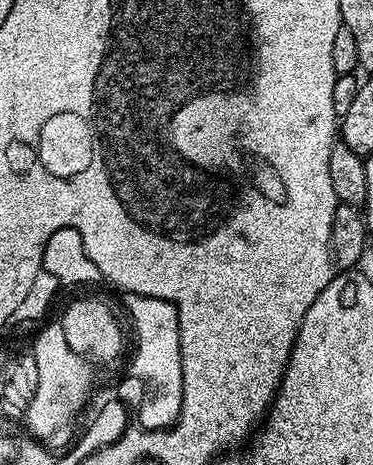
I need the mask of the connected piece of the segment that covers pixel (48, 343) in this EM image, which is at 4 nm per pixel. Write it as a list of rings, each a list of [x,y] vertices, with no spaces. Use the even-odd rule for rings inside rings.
[[[61,322],[43,326],[37,333],[37,337],[30,348],[30,354],[35,360],[38,371],[38,387],[30,409],[30,435],[40,441],[48,441],[48,438],[64,430],[85,405],[90,391],[94,386],[91,380],[92,367],[87,358],[70,345],[67,326]],[[54,331],[58,339],[50,339]]]

